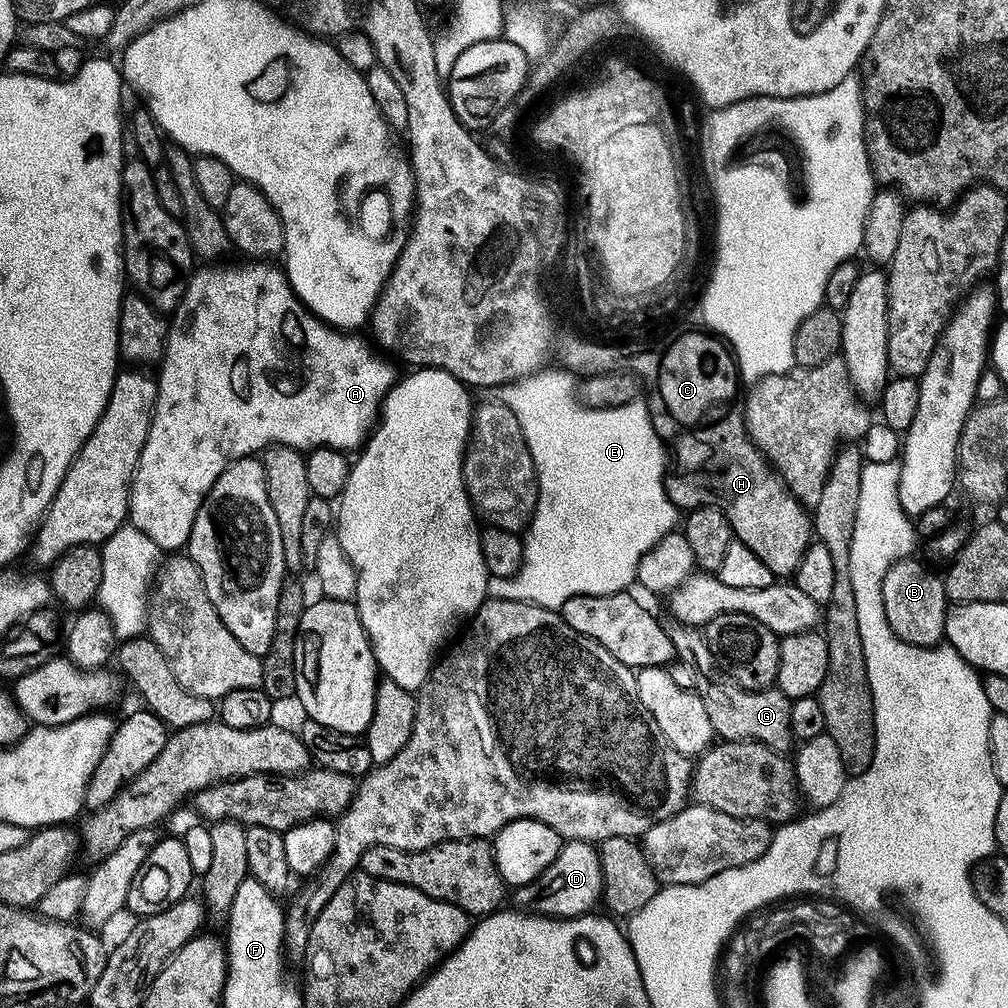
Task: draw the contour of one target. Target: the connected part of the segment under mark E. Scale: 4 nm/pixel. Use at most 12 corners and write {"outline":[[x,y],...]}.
{"outline":[[502,384],[539,496],[493,600],[631,589],[677,527],[639,398]]}

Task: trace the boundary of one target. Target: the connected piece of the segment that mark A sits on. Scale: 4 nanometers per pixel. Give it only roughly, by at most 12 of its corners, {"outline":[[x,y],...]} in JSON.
{"outline":[[272,262],[200,266],[130,523],[187,545],[234,460],[359,449],[398,373]]}

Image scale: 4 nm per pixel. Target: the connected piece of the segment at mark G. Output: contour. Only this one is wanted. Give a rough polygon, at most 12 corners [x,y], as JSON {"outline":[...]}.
{"outline":[[705,683],[706,715],[721,741],[787,753],[792,701],[775,686],[749,692]]}

